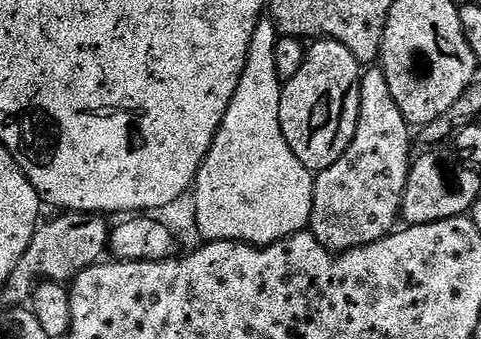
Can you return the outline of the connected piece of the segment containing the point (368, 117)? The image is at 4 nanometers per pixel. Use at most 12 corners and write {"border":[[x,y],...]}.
{"border":[[365,69],[354,140],[314,178],[327,250],[397,229],[414,161],[383,69]]}

